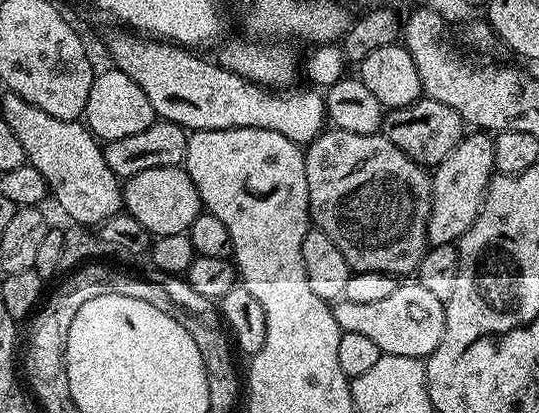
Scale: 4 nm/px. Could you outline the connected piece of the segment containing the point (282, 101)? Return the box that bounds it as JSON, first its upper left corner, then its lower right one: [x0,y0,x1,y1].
[109,31,327,146]

